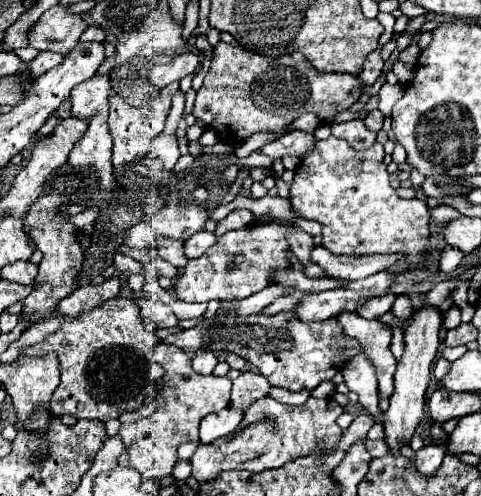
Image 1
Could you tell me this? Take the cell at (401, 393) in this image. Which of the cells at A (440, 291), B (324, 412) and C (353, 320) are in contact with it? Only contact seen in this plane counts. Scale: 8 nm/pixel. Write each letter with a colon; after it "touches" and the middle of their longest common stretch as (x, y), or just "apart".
A: touches (434, 307)
B: apart
C: touches (393, 379)

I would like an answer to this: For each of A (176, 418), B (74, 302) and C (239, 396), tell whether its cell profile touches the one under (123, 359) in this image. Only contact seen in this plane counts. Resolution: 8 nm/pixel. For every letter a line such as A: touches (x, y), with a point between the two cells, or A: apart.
A: touches (157, 362)
B: touches (93, 308)
C: apart

